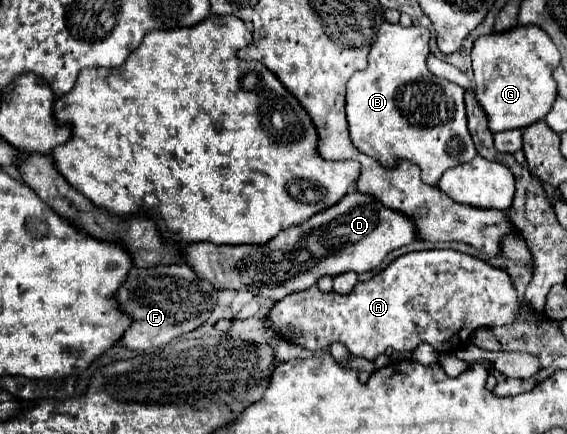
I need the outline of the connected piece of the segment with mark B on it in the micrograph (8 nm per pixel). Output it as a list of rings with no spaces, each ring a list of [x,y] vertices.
[[[384,21],[370,49],[368,67],[348,81],[346,115],[350,139],[358,151],[388,169],[398,161],[410,161],[422,169],[426,185],[436,185],[448,167],[472,161],[476,147],[466,125],[464,89],[428,71],[428,41],[428,29]]]

